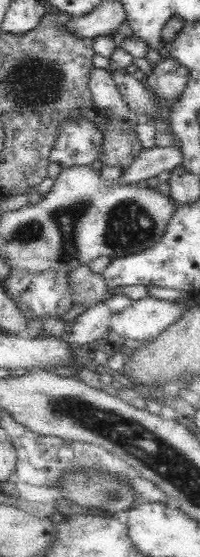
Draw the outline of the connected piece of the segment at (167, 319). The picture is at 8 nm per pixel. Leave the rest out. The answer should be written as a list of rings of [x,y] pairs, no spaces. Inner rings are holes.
[[[146,296],[142,300],[132,300],[130,306],[112,316],[112,331],[123,340],[151,341],[166,328],[177,322],[183,314],[173,302]]]

